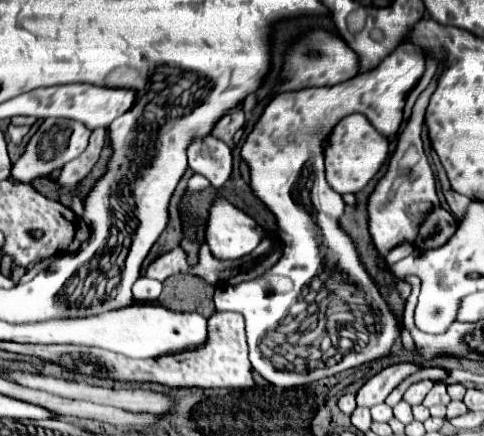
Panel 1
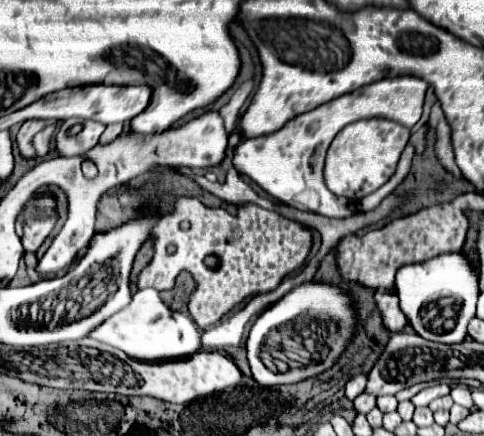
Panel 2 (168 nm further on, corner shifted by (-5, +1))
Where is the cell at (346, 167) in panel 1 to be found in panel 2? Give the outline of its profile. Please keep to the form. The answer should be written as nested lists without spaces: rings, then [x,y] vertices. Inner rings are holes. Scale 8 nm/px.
[[[370,118],[348,124],[344,130],[336,134],[336,138],[328,148],[326,166],[324,166],[326,186],[336,196],[348,198],[350,202],[358,204],[364,196],[376,192],[382,184],[386,184],[392,178],[408,140],[410,140],[410,128],[400,126],[394,120]]]

